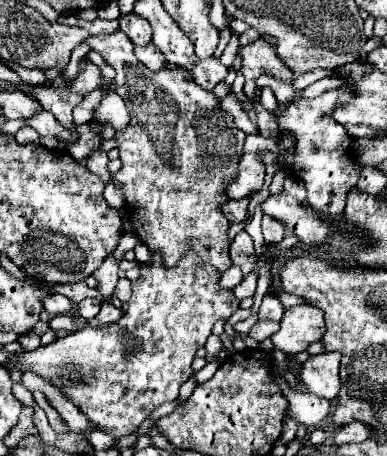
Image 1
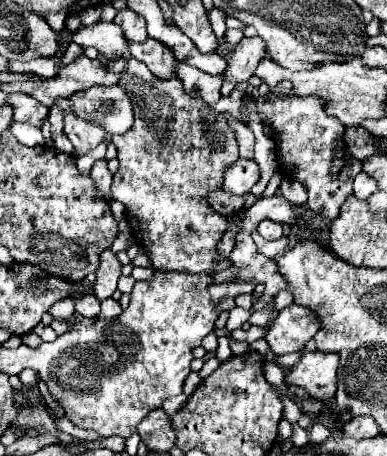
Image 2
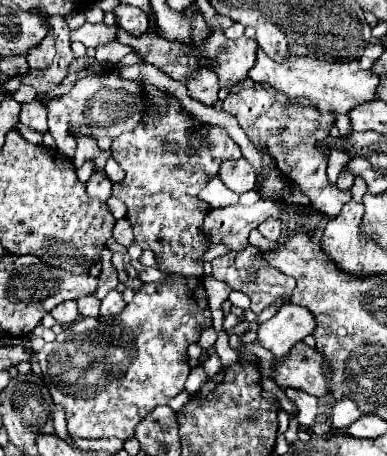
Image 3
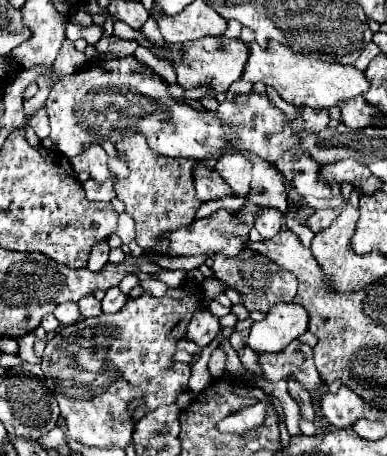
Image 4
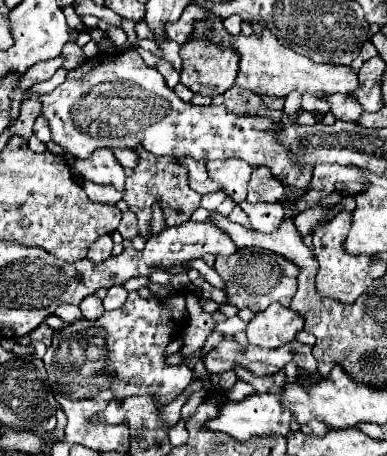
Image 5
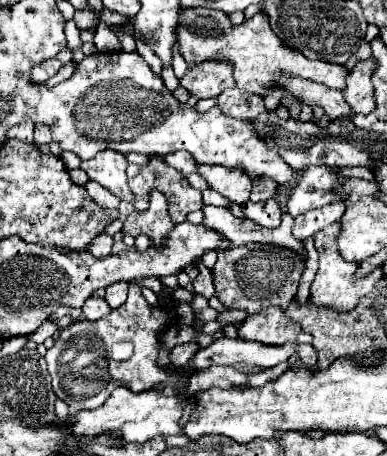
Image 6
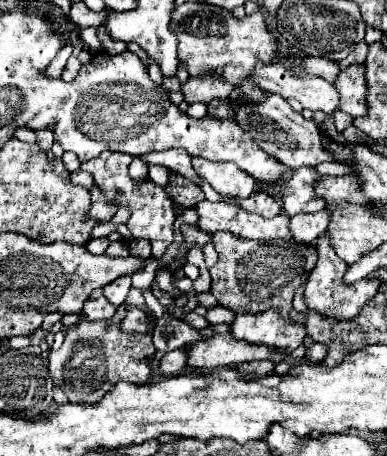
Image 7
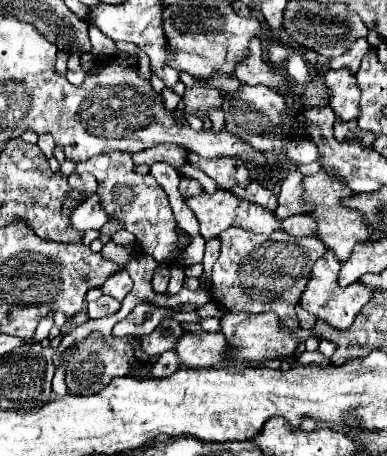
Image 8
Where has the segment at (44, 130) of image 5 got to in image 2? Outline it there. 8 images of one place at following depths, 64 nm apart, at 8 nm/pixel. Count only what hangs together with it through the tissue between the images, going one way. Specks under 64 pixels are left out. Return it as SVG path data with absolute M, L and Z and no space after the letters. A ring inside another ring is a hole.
M10 94L6 98L6 104L12 106L12 118L16 122L40 126L42 118L46 118L46 114L48 114L48 108L28 94Z

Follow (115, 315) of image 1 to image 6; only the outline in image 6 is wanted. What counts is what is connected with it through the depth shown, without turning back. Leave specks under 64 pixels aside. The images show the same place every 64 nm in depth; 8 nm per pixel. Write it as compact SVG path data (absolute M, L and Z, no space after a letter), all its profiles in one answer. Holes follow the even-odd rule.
M112 284L106 288L106 302L110 308L118 308L126 302L128 296L128 284Z

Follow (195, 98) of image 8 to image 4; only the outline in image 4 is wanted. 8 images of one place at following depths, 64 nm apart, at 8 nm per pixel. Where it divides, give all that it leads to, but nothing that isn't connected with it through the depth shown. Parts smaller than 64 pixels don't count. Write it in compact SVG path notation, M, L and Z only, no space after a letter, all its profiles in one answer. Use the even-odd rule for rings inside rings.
M120 20L114 22L114 36L120 40L134 40L152 52L154 50L160 50L160 52L168 50L170 52L168 60L176 72L176 82L182 88L196 88L204 80L212 80L214 94L226 93L232 82L236 82L242 76L244 66L248 62L248 44L242 40L230 40L226 36L204 36L200 40L184 42L184 44L168 44L168 42L156 44L156 42L150 42L142 32L132 30L126 24L120 24Z

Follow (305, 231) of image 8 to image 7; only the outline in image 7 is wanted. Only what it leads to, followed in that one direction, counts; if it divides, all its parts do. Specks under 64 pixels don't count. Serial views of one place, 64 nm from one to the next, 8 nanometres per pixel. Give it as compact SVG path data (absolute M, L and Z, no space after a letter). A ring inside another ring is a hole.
M320 210L316 214L298 214L290 220L290 232L296 242L314 242L320 232L330 224L330 210Z

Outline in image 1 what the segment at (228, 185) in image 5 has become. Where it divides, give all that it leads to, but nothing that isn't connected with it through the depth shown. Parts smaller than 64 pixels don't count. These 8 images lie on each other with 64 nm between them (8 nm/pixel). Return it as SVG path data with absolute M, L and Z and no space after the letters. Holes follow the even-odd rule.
M244 154L240 160L240 172L228 188L228 196L234 200L242 200L260 192L264 176L266 176L264 164L256 158L256 154Z

